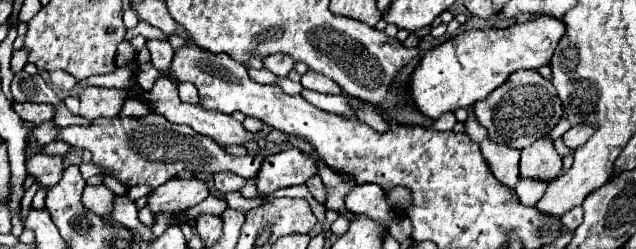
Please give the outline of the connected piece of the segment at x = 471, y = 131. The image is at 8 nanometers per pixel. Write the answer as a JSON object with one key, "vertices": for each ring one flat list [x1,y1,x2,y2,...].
{"vertices":[[471,113,469,119,467,119,467,127,465,127,465,133,471,137,471,141,475,143,481,143,483,139,487,139,487,129,483,125,479,125,479,121,475,119,475,115]]}

